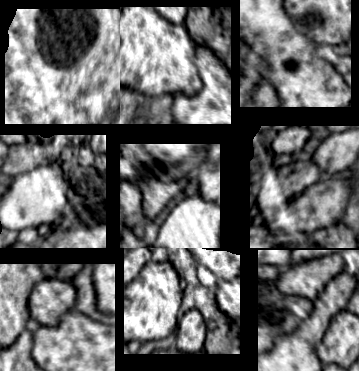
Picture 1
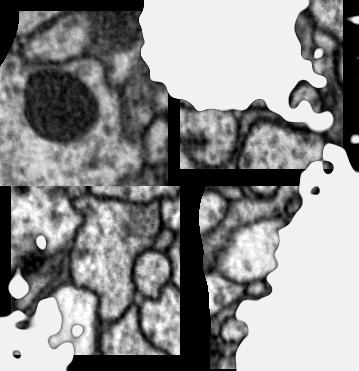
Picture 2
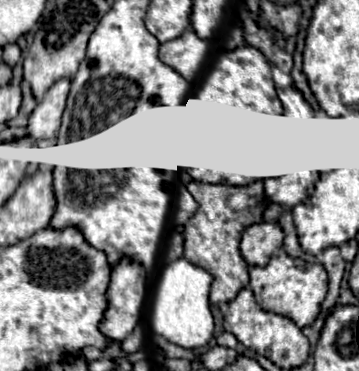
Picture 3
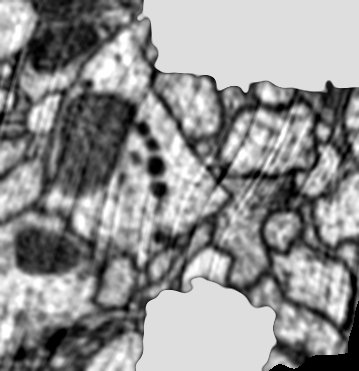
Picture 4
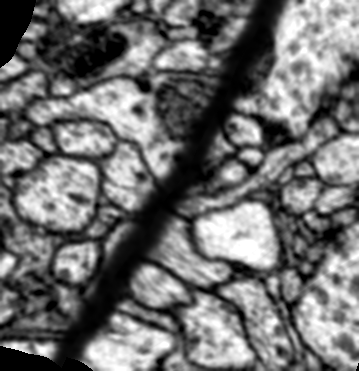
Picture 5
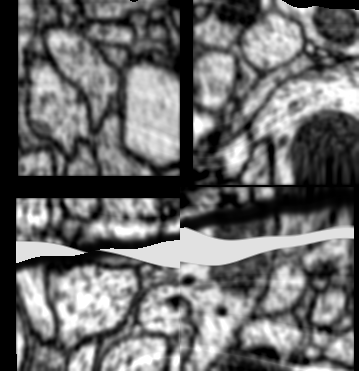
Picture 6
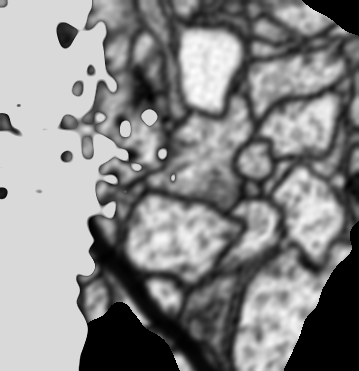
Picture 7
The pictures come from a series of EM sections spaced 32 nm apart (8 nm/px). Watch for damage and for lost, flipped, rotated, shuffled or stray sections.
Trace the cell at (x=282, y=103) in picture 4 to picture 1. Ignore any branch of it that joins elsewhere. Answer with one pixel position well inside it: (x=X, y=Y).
(x=192, y=330)

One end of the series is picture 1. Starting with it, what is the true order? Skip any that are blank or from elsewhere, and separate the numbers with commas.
1, 2, 6, 7, 5, 3, 4

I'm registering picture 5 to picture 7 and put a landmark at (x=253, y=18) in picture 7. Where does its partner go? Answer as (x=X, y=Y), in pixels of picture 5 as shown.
(x=298, y=272)

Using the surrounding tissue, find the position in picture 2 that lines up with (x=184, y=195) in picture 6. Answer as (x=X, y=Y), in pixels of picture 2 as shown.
(x=26, y=266)

